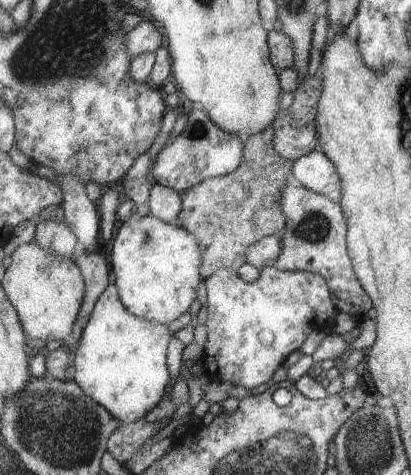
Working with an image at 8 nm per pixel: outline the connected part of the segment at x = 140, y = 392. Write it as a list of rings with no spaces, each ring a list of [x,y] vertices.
[[[109,286],[107,294],[99,298],[99,306],[75,352],[75,382],[91,396],[103,410],[107,410],[121,426],[145,420],[153,408],[167,398],[169,374],[169,344],[177,332],[171,334],[169,324],[159,324],[129,312],[123,306],[117,286]]]

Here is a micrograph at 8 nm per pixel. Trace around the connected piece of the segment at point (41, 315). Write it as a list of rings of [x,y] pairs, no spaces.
[[[33,240],[21,244],[7,260],[7,270],[1,282],[7,298],[15,304],[29,338],[39,338],[43,342],[63,340],[65,344],[73,340],[75,324],[79,322],[83,300],[87,298],[87,284],[75,258],[47,250],[47,246]]]

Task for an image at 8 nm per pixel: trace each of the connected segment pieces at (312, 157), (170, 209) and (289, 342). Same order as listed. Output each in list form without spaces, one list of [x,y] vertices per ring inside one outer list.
[[[313,150],[293,162],[293,180],[305,188],[327,196],[329,192],[341,190],[341,178],[335,164],[321,152]]]
[[[155,184],[151,190],[149,208],[151,208],[151,216],[161,218],[167,224],[177,224],[177,218],[183,212],[183,198],[173,188]]]
[[[265,268],[257,282],[247,284],[235,270],[219,270],[207,280],[209,342],[203,352],[205,372],[219,382],[261,392],[275,382],[285,362],[297,354],[311,332],[323,332],[339,316],[329,282],[309,272]]]

